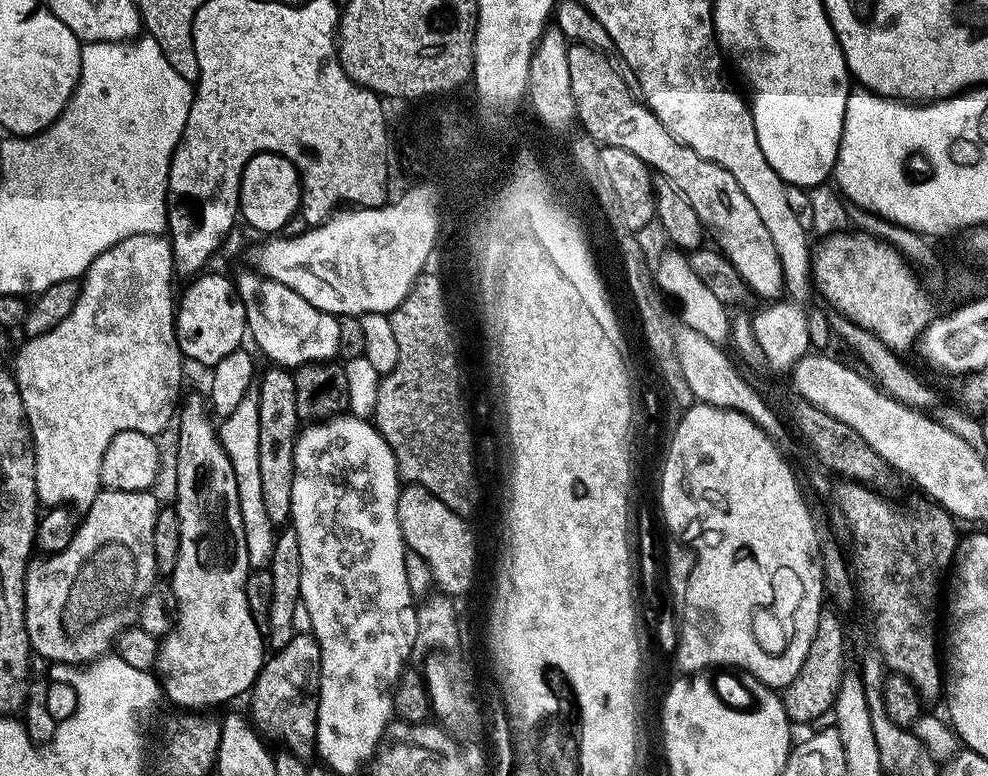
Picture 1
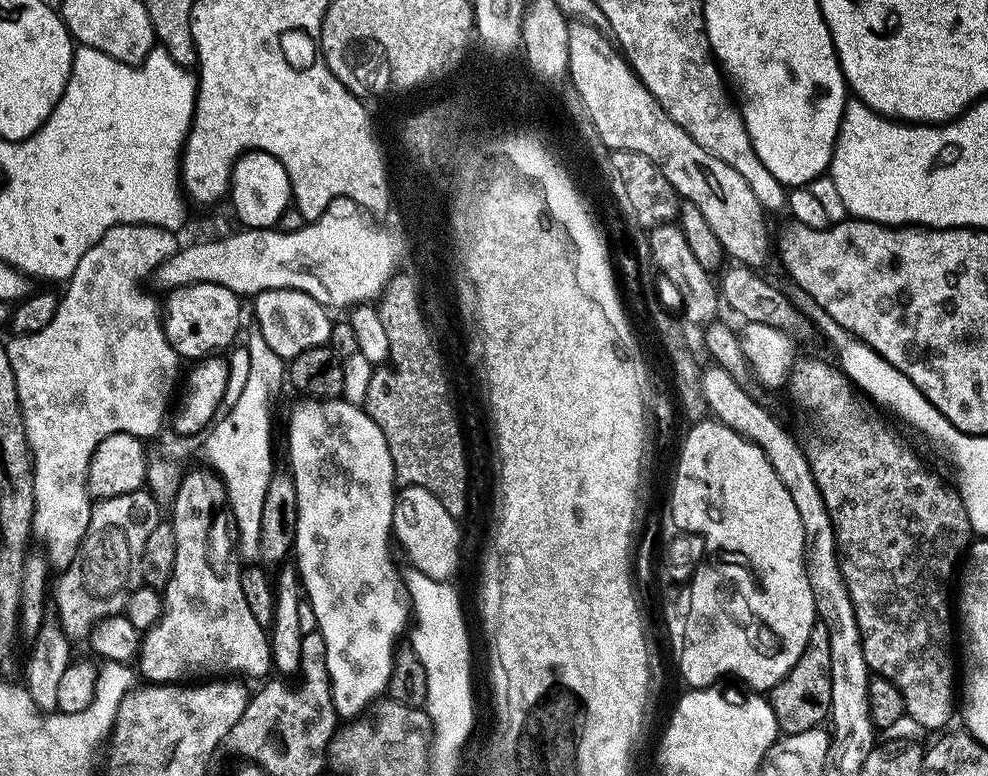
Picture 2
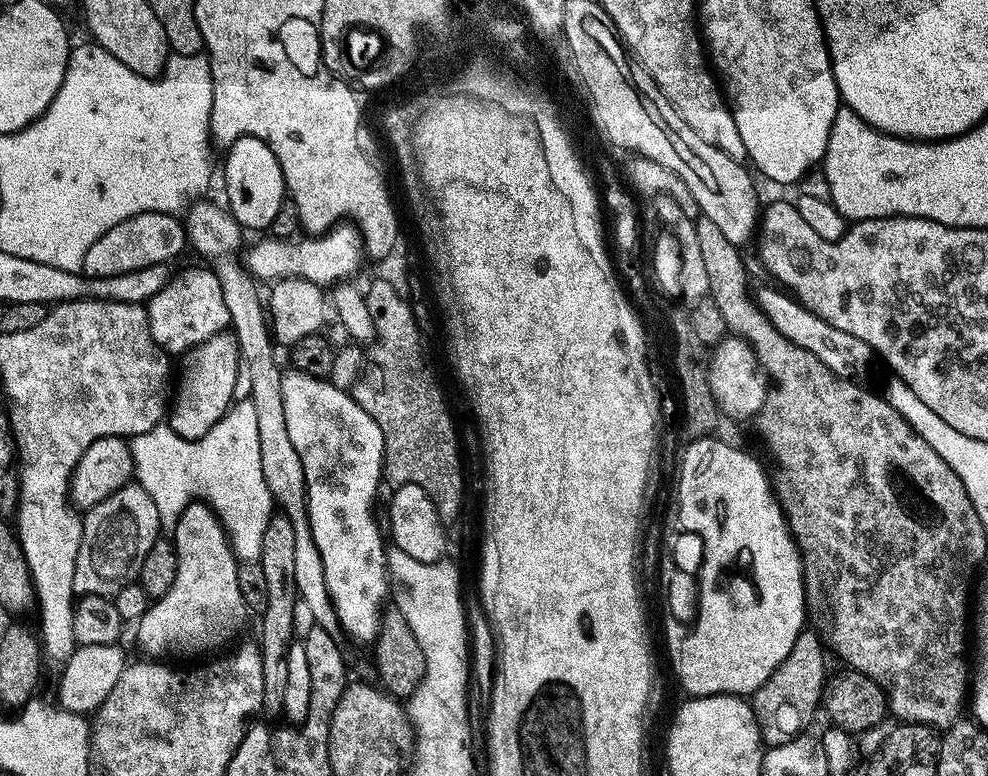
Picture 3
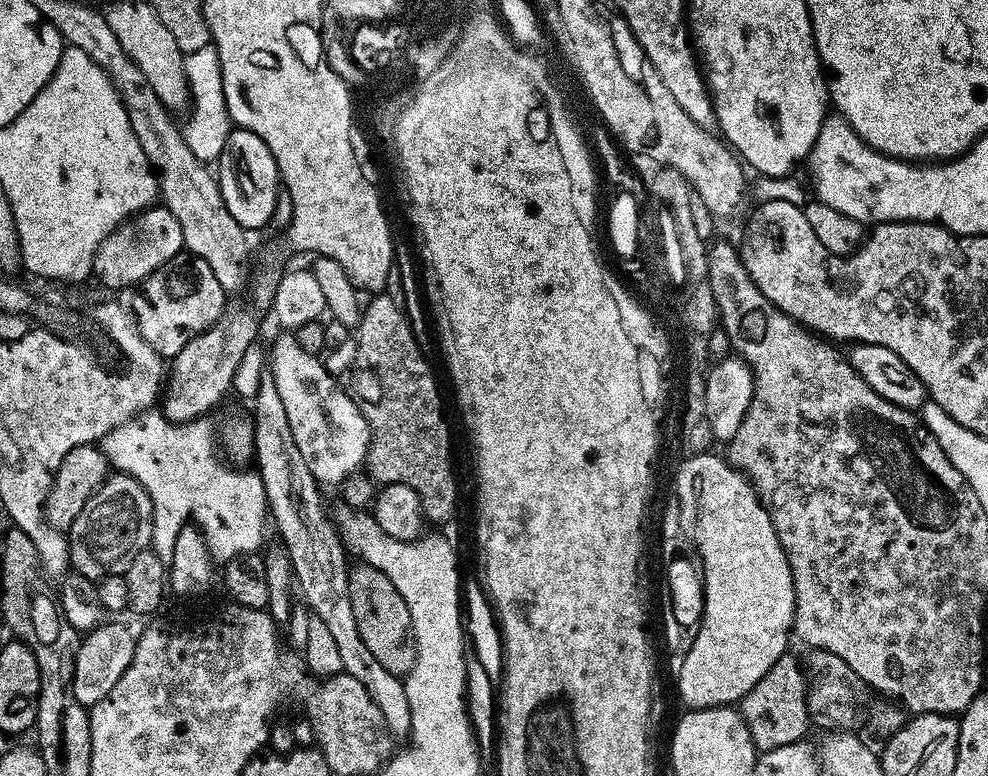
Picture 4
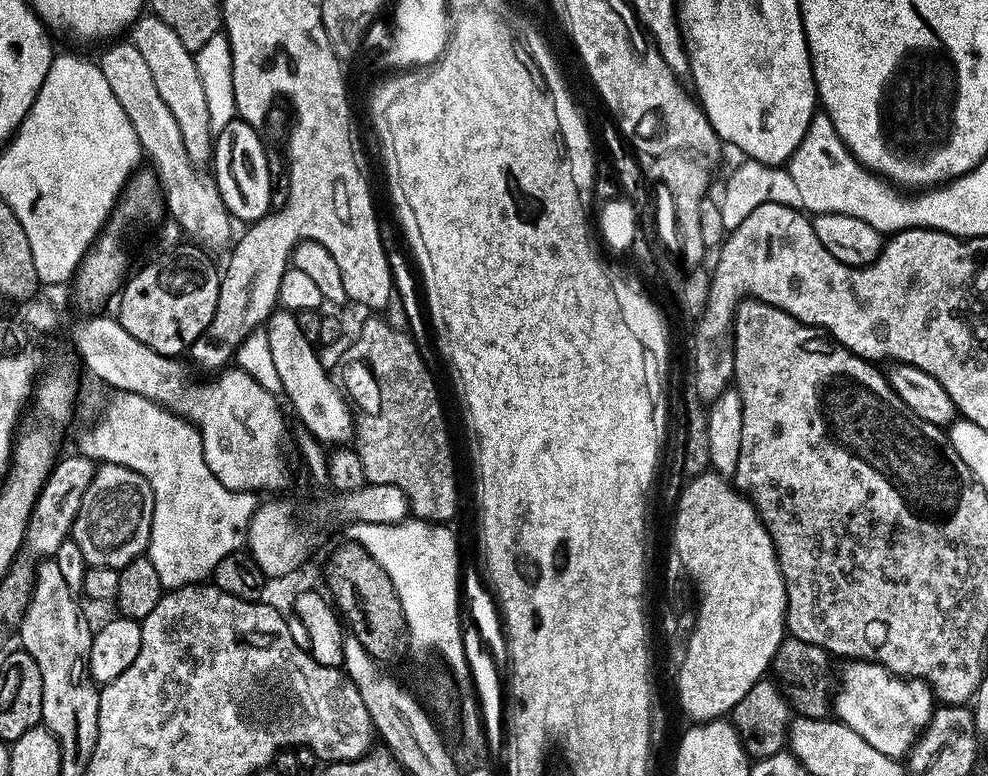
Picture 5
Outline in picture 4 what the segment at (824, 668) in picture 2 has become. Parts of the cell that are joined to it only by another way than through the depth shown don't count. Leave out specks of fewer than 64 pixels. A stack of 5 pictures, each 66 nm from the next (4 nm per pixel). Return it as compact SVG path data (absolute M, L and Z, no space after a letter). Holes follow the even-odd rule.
M792 652L785 653L783 658L779 659L772 668L770 674L766 674L765 678L758 682L758 686L740 703L741 716L747 722L757 751L762 754L773 752L784 746L801 743L807 737L805 735L808 728L811 729L812 726L809 718L807 673L801 659L798 656L796 658L793 654Z

